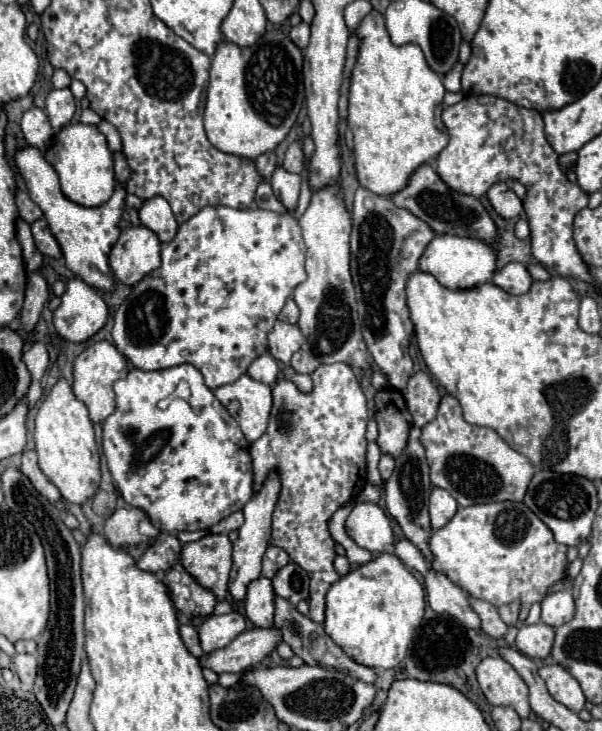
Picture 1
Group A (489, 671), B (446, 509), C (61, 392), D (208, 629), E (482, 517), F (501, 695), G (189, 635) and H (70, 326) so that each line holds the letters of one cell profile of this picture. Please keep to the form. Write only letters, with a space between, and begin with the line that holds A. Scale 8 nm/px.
A F
B
C
D
E
G
H

